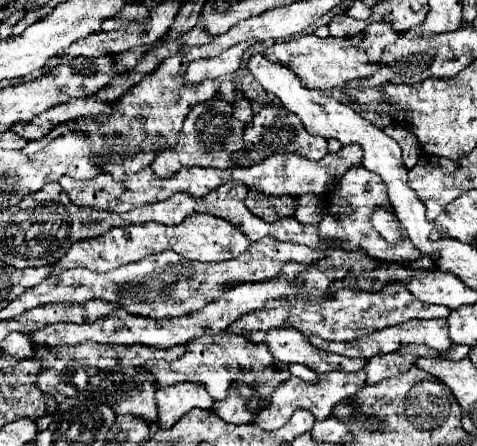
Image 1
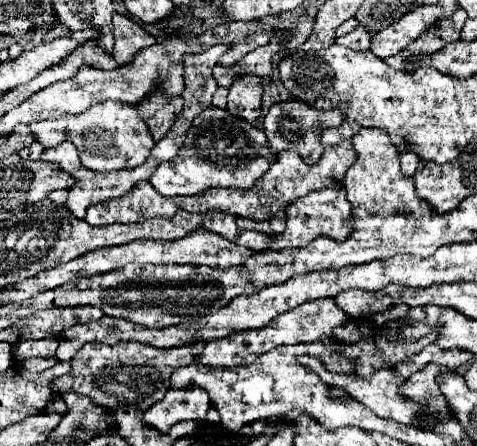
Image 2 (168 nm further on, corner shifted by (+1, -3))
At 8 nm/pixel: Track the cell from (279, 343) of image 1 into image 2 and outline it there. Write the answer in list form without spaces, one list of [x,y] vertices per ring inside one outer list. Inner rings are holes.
[[[302,357],[298,359],[300,363],[306,363],[306,367],[310,367],[326,385],[332,385],[332,387],[340,387],[344,389],[354,401],[360,401],[362,405],[366,405],[374,415],[378,417],[384,417],[384,419],[394,419],[398,423],[404,423],[404,425],[418,425],[424,427],[424,429],[430,429],[432,425],[436,425],[436,419],[438,421],[446,421],[446,419],[452,419],[454,417],[454,409],[448,407],[446,413],[434,413],[428,409],[428,405],[418,405],[410,399],[406,399],[402,393],[400,393],[400,385],[406,383],[404,377],[400,377],[396,371],[392,369],[382,369],[382,371],[376,371],[374,375],[370,377],[358,377],[358,375],[338,375],[338,373],[330,373],[326,371],[326,367],[322,367],[318,363],[318,359],[314,357]]]

